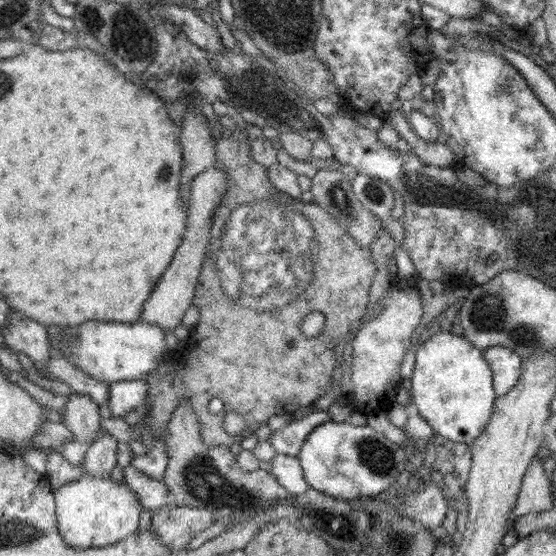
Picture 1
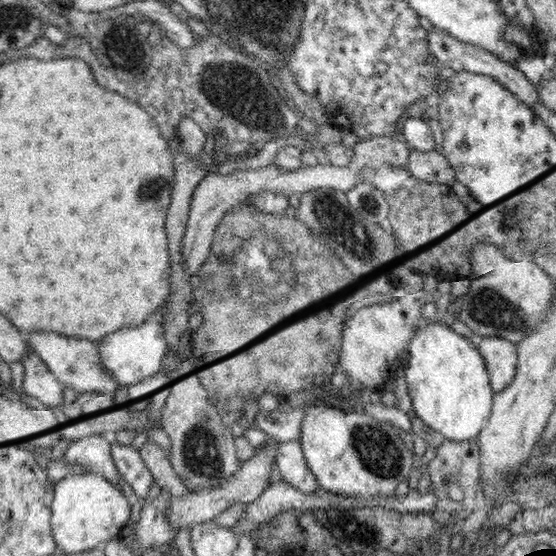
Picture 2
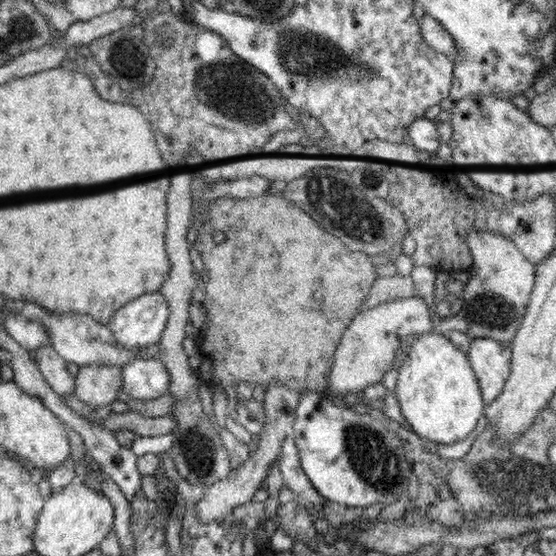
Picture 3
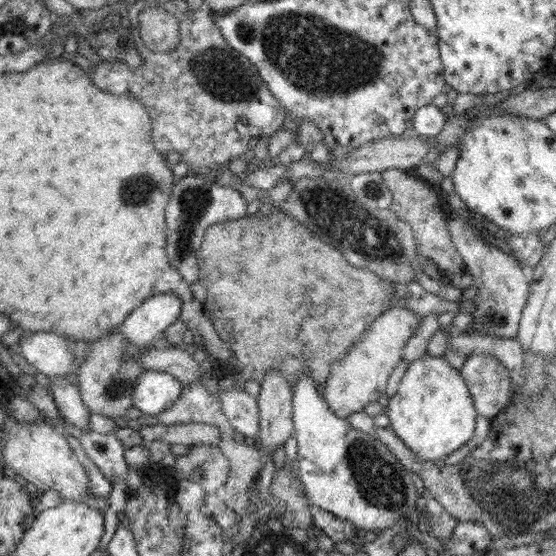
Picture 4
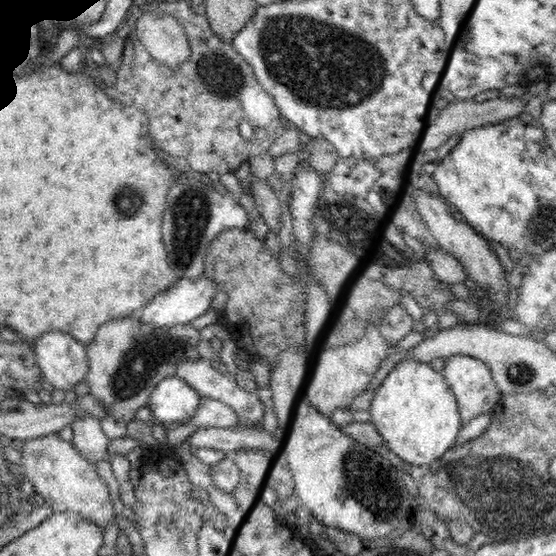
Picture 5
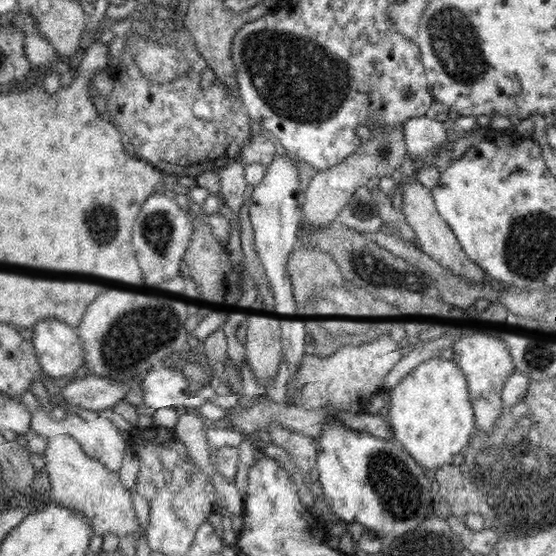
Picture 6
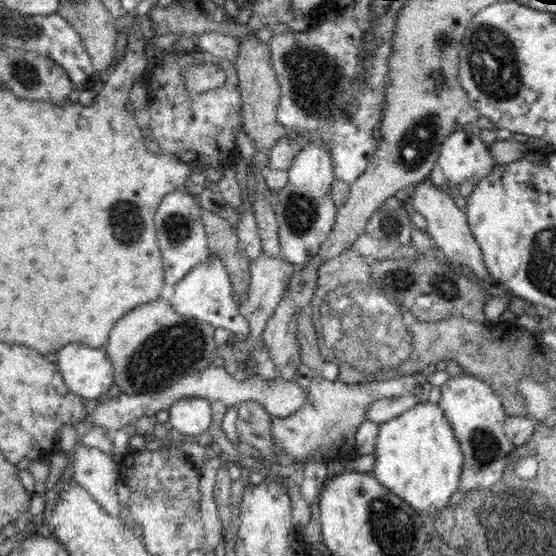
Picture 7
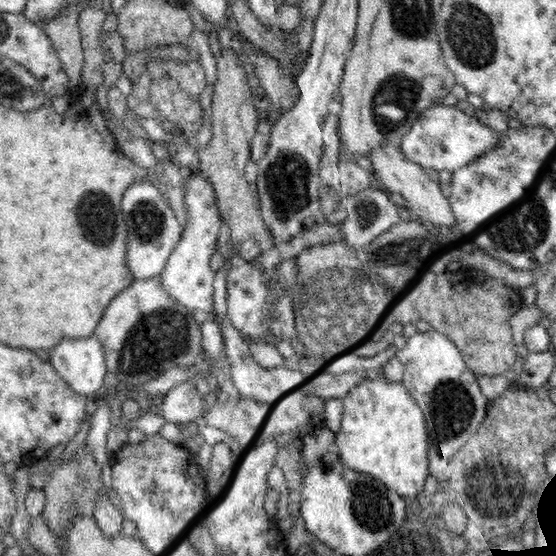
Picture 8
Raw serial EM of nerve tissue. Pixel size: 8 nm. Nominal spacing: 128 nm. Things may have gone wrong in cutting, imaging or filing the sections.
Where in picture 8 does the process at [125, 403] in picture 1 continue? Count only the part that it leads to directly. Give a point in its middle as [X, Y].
[185, 404]

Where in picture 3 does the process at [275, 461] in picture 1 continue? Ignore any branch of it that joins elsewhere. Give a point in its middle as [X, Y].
[295, 479]

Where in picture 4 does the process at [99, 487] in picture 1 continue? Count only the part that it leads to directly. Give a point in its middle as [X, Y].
[59, 539]

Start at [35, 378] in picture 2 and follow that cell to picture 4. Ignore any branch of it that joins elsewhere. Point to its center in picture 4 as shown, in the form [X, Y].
[67, 398]

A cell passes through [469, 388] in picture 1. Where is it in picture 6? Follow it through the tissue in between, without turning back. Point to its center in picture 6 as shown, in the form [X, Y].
[431, 415]

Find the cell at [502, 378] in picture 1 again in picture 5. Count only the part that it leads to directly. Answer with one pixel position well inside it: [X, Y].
[477, 393]

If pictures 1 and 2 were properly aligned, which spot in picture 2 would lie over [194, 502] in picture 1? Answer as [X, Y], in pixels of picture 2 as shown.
[195, 488]

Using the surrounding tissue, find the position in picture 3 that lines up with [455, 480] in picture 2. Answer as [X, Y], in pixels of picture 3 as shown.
[450, 480]

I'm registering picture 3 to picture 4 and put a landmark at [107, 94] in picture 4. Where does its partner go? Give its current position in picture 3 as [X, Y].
[108, 110]

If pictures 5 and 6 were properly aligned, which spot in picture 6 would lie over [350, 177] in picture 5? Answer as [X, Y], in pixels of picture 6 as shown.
[325, 185]

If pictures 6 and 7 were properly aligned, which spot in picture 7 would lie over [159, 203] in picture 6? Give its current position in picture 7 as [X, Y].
[189, 203]

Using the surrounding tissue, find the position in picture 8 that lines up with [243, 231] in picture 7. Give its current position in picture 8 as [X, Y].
[225, 222]

